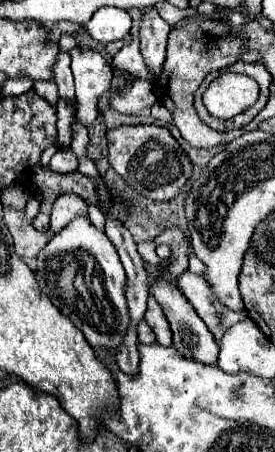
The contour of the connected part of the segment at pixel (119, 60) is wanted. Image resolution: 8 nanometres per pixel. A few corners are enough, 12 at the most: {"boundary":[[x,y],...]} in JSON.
{"boundary":[[128,42],[116,56],[114,68],[134,78],[154,82],[136,42]]}

